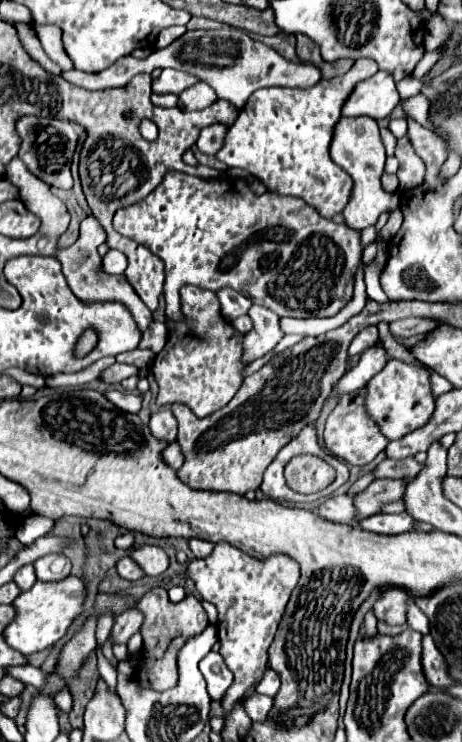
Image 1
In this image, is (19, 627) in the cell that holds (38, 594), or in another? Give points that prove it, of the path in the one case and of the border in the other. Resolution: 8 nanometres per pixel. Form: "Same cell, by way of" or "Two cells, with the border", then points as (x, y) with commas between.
Same cell, by way of (45, 613)

